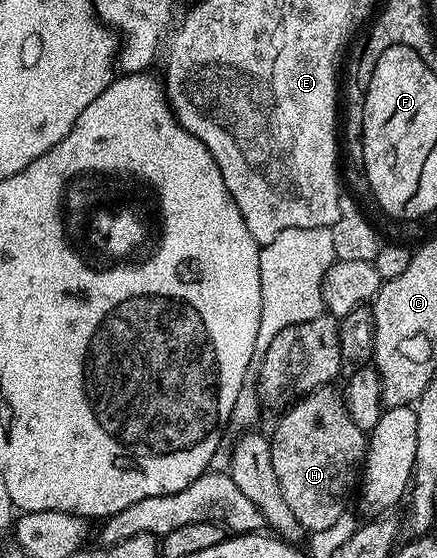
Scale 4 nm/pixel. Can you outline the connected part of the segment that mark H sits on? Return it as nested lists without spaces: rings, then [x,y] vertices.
[[[334,386],[318,387],[301,399],[295,400],[282,412],[275,432],[270,432],[273,473],[277,473],[277,485],[281,485],[281,497],[289,504],[293,517],[301,521],[304,532],[312,533],[326,529],[336,523],[348,510],[347,498],[352,498],[361,479],[363,461],[367,457],[368,436],[357,426],[347,413],[347,405],[342,394],[335,392]]]

